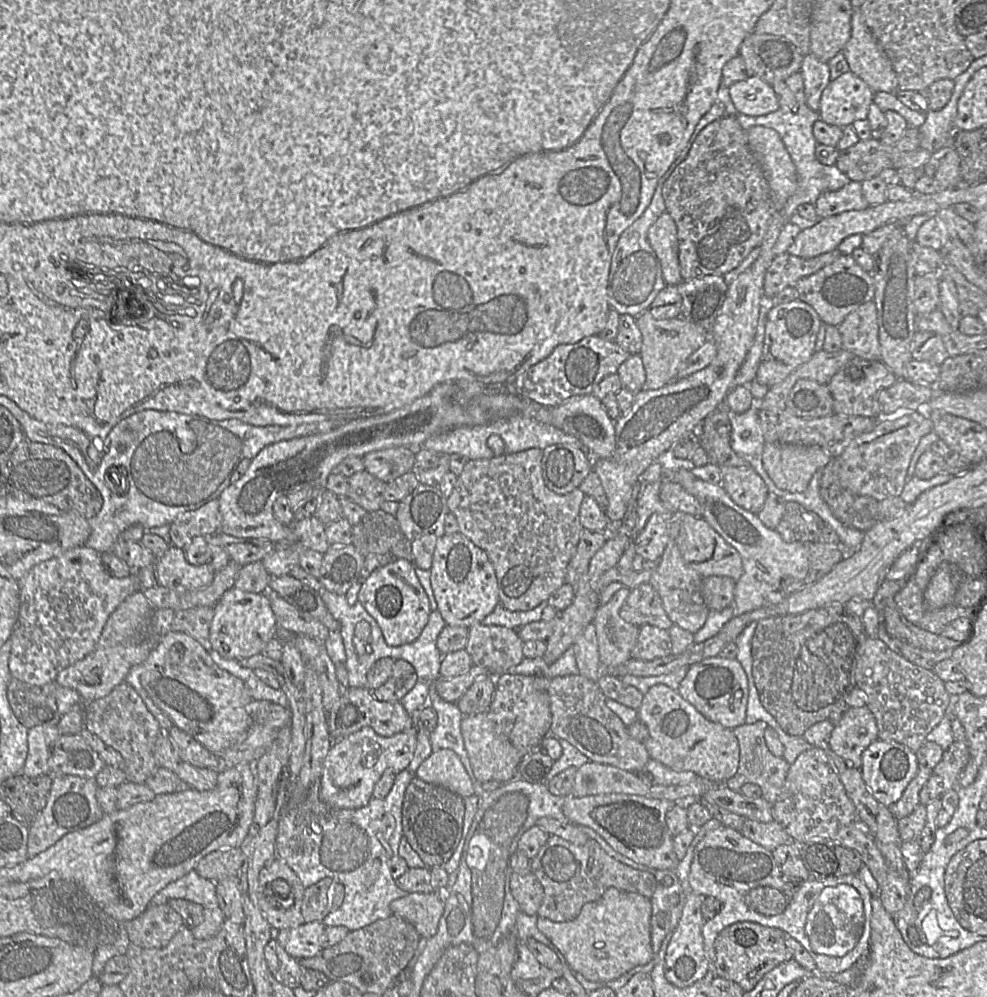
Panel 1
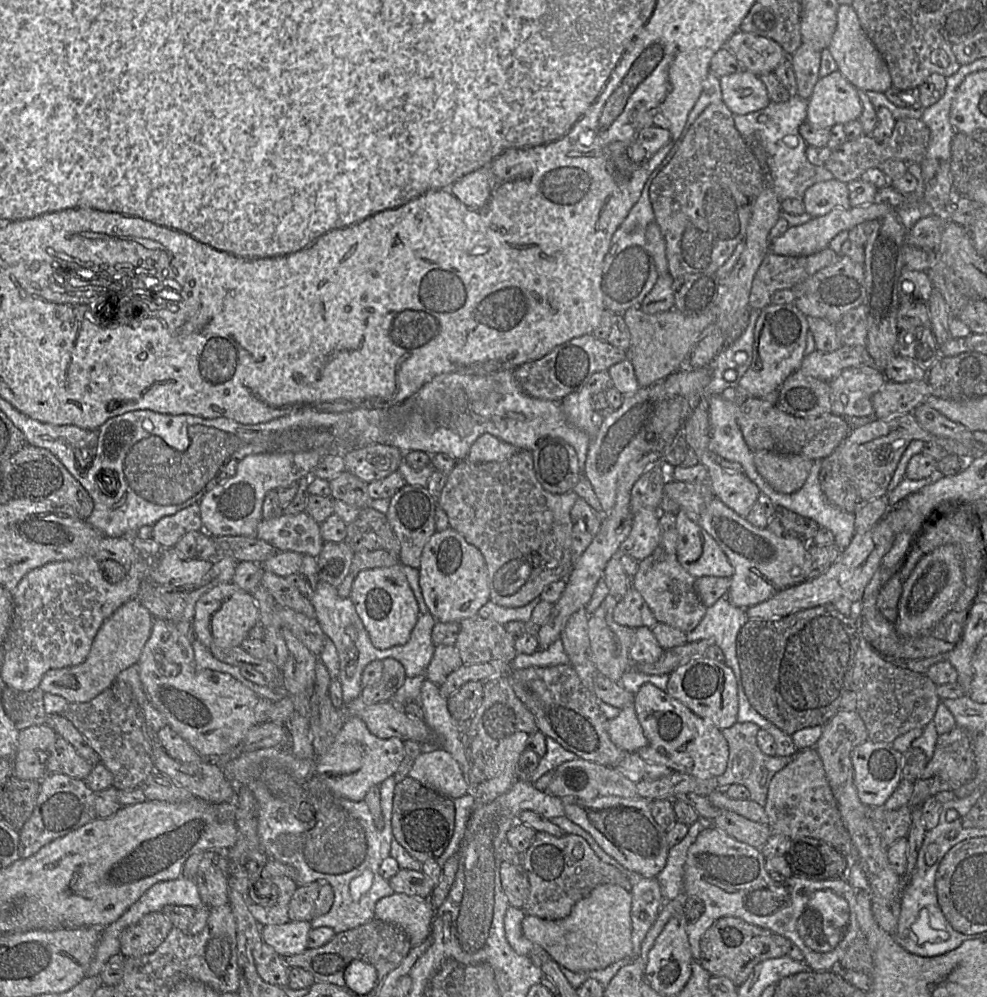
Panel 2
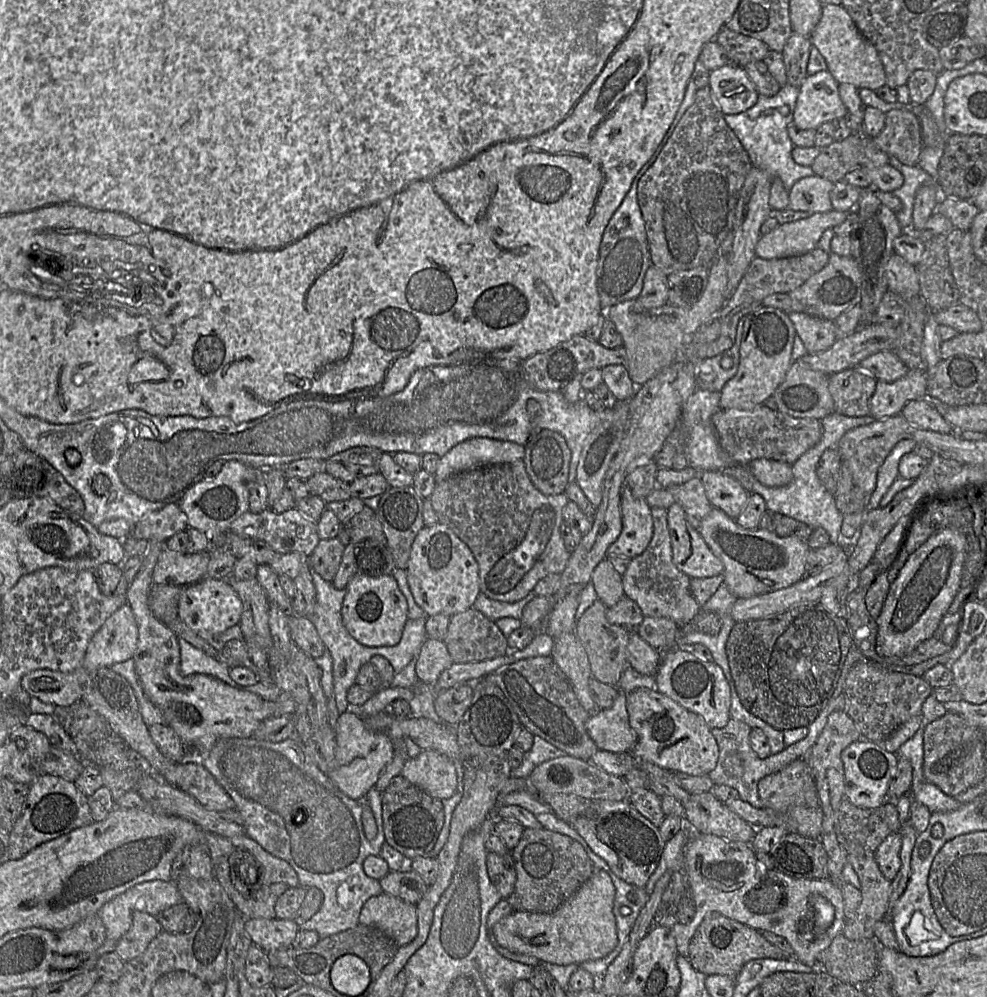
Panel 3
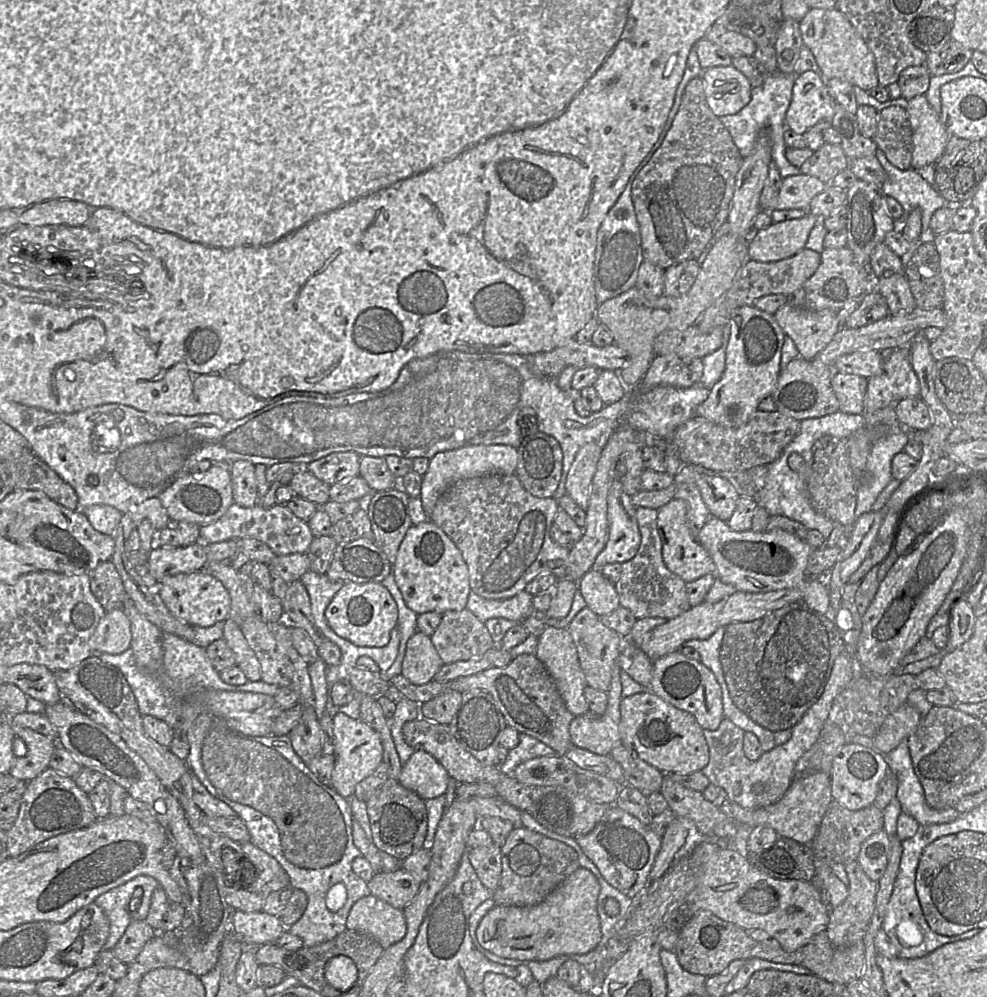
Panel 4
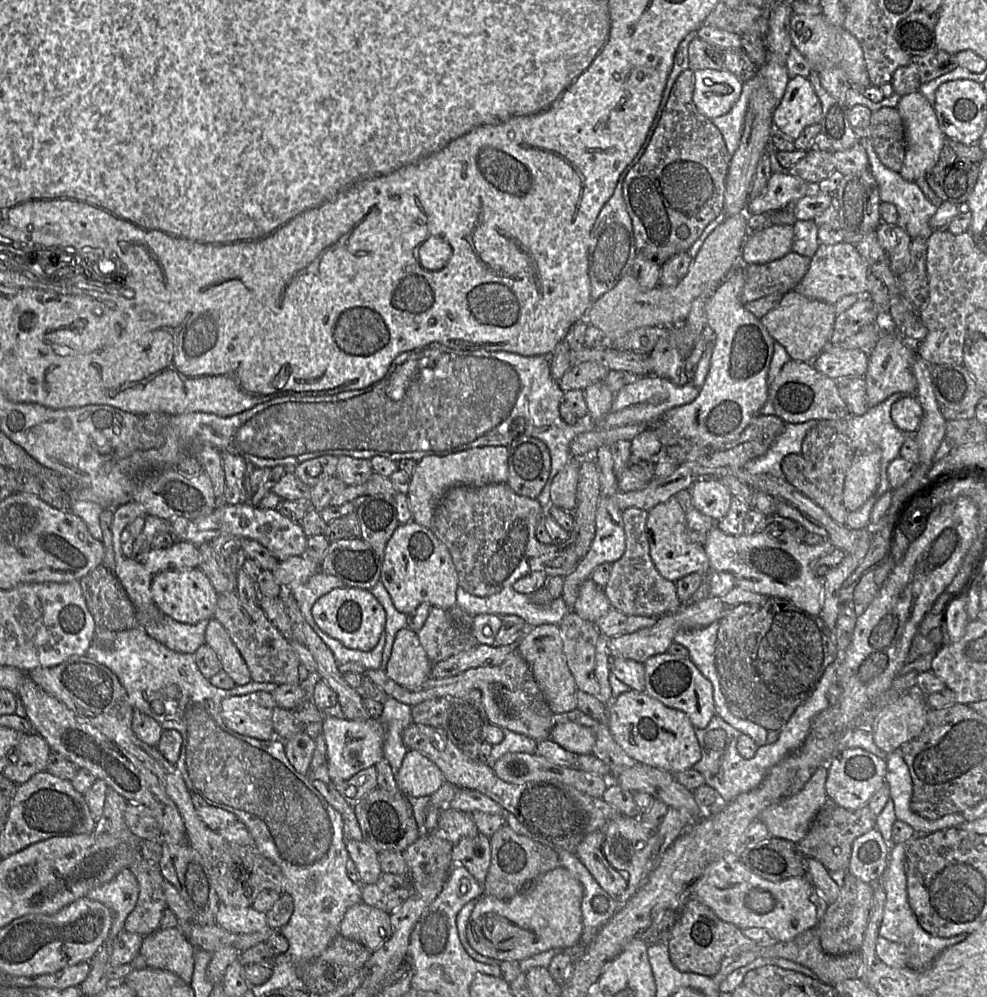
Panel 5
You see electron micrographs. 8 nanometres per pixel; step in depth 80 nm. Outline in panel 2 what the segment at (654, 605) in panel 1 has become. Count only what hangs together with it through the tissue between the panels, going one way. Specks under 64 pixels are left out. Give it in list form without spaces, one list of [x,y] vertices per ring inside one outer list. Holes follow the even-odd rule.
[[[630,588],[618,602],[613,619],[616,623],[633,629],[653,628],[658,623],[642,595],[634,588]]]

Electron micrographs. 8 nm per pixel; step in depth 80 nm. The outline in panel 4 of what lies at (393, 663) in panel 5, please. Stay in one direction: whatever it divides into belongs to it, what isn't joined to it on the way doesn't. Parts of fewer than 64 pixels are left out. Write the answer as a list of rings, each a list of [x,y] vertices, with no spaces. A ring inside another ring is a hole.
[[[414,632],[406,642],[401,676],[415,685],[432,681],[444,665],[430,637]]]

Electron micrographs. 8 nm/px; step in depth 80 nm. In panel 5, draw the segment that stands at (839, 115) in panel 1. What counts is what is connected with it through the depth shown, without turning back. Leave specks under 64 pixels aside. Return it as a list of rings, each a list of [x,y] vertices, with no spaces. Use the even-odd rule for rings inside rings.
[[[808,77],[790,78],[783,98],[777,102],[772,114],[773,127],[792,138],[797,138],[802,131],[813,124],[819,123],[822,117],[822,105]]]

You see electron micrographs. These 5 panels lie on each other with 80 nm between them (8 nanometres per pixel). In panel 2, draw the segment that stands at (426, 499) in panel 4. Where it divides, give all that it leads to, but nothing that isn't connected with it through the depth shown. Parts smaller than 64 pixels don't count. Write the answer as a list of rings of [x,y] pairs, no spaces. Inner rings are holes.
[[[483,434],[471,446],[466,460],[474,463],[503,461],[519,450],[491,434]]]

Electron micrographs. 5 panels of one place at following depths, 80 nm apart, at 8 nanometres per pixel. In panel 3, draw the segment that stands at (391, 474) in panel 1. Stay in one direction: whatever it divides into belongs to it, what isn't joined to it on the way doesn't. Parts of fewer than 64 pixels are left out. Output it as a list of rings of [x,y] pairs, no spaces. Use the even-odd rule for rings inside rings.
[[[361,446],[333,455],[325,461],[325,473],[341,481],[352,481],[379,473],[379,449]]]

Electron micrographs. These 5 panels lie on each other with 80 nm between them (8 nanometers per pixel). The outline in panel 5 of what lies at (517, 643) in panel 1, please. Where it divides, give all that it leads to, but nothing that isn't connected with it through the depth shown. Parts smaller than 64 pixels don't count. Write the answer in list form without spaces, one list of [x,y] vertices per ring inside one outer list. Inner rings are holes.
[[[436,607],[430,609],[417,635],[433,664],[480,645],[472,629],[459,626],[447,610]]]

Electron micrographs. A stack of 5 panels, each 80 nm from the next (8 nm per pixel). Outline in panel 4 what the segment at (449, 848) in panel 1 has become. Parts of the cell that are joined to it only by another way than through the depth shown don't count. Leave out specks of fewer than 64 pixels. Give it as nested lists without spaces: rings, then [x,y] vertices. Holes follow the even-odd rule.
[[[388,779],[366,801],[371,841],[382,852],[400,861],[424,847],[427,835],[425,800],[403,787],[398,780]]]

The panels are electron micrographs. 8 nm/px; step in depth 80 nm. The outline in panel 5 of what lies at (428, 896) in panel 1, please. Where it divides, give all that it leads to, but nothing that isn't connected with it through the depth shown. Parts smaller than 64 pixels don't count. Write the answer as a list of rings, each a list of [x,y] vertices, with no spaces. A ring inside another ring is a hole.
[[[359,901],[345,913],[338,935],[358,941],[369,950],[375,951],[393,934],[390,915]]]

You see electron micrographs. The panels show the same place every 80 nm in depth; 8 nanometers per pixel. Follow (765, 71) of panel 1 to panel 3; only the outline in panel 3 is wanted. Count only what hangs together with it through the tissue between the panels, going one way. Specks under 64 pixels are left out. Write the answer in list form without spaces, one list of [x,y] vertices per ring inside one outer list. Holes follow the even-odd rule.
[[[726,27],[718,32],[714,41],[741,67],[750,62],[763,61],[770,51],[764,42]]]

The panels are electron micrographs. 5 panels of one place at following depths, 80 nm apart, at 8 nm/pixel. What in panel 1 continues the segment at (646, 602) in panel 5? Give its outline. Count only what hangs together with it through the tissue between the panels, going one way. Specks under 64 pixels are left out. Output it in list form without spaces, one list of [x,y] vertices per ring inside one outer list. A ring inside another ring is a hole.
[[[672,512],[666,516],[669,540],[663,555],[657,561],[651,573],[651,578],[648,583],[659,594],[663,608],[672,623],[695,634],[704,626],[710,609],[707,607],[702,595],[703,577],[684,563],[678,549],[677,539],[681,529],[681,522],[677,516],[680,515],[683,514]]]

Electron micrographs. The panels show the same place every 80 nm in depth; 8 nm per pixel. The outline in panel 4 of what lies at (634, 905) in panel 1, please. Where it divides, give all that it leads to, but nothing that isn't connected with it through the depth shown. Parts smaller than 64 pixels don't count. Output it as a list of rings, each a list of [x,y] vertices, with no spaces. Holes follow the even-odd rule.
[[[579,868],[539,904],[524,907],[495,905],[476,928],[473,942],[500,957],[522,961],[587,954],[602,940],[597,913],[599,892],[597,877],[591,871]]]

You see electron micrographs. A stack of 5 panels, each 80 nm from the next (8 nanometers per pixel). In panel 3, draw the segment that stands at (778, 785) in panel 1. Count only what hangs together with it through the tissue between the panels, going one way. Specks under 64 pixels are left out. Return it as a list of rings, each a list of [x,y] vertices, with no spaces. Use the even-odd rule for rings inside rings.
[[[835,701],[828,703],[814,722],[807,727],[808,734],[804,739],[786,746],[781,752],[771,754],[766,758],[758,757],[751,748],[749,734],[752,728],[743,722],[730,719],[723,728],[712,730],[713,736],[718,743],[719,758],[716,767],[708,773],[708,777],[714,785],[725,785],[736,789],[739,792],[739,799],[750,803],[753,807],[764,808],[765,804],[758,793],[759,781],[768,775],[780,771],[796,759],[804,757],[817,740],[833,711],[835,711]]]

